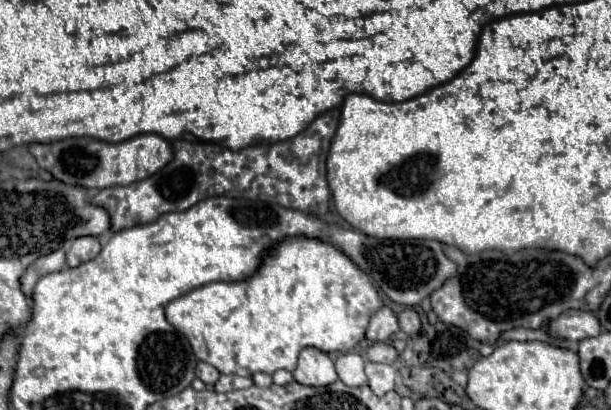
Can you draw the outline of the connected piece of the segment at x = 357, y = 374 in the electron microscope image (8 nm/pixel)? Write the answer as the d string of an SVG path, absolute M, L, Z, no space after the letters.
M355 351L341 353L335 359L335 369L337 369L339 379L345 385L351 385L351 387L367 385L367 377L365 377L365 357L361 353L355 353Z

